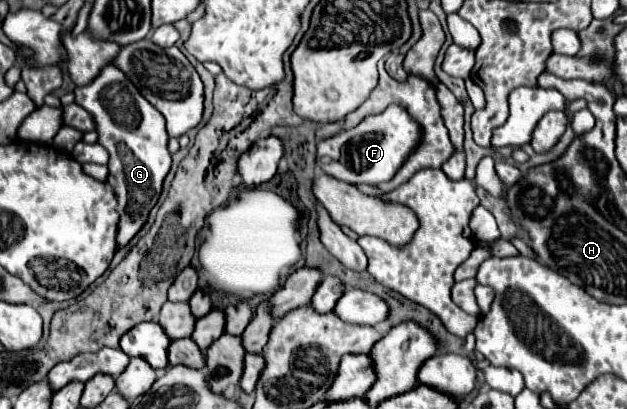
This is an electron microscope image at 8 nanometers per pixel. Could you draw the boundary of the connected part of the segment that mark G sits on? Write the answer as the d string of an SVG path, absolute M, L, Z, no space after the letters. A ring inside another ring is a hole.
M109 63L101 73L83 87L75 89L75 103L87 109L95 119L99 143L109 151L107 183L115 189L119 199L119 229L117 245L125 245L143 227L151 207L157 203L165 175L171 169L171 155L167 151L165 119L151 103L133 87L125 73ZM123 145L123 147L121 147Z

